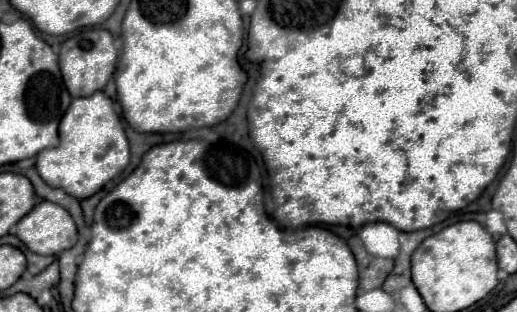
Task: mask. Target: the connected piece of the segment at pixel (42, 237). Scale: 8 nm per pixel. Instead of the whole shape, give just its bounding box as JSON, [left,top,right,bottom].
[16,202,78,256]

